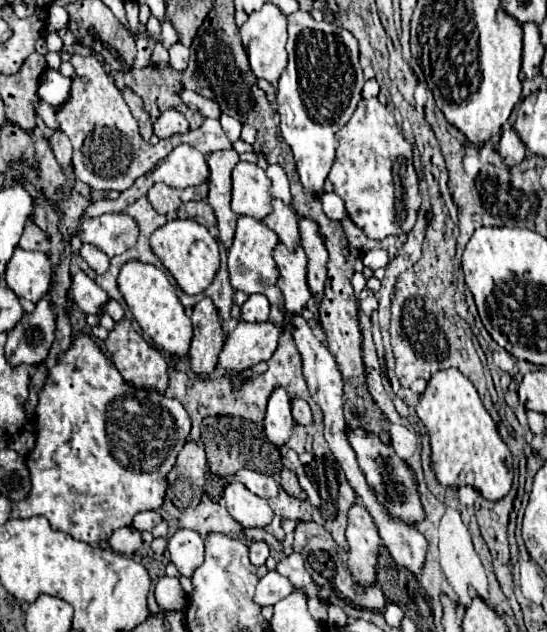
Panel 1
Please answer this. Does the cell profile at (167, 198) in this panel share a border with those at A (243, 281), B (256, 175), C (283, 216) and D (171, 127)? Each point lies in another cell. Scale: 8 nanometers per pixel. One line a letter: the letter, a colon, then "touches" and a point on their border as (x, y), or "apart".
A: apart
B: apart
C: apart
D: apart

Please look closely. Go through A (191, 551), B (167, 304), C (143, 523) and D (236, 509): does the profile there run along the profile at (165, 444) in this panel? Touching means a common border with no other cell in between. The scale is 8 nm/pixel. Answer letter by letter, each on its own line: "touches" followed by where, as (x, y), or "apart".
A: apart
B: apart
C: touches (143, 511)
D: apart

